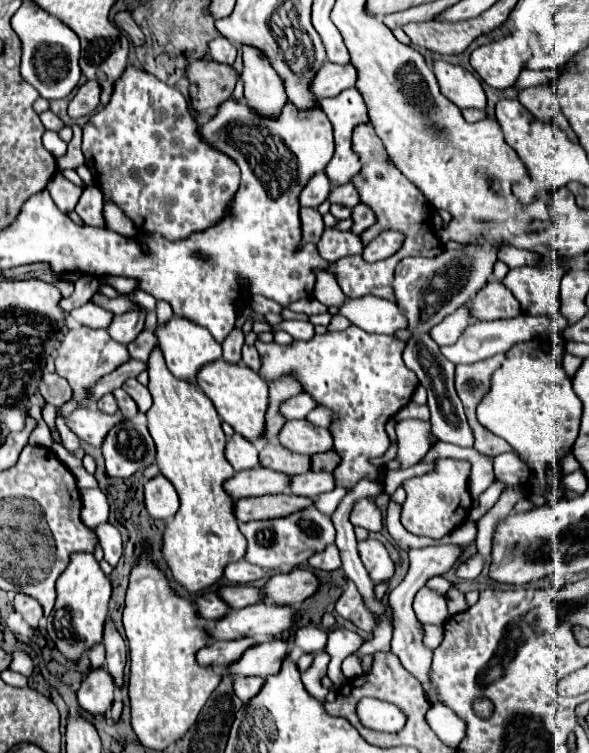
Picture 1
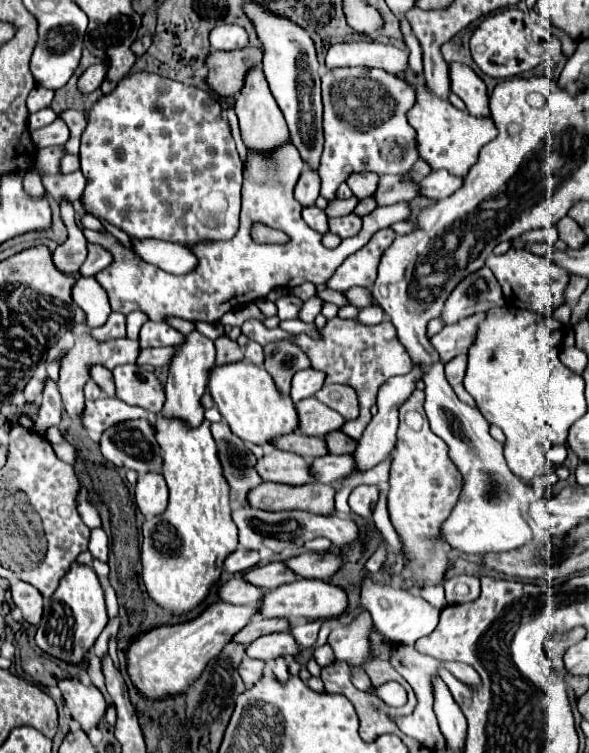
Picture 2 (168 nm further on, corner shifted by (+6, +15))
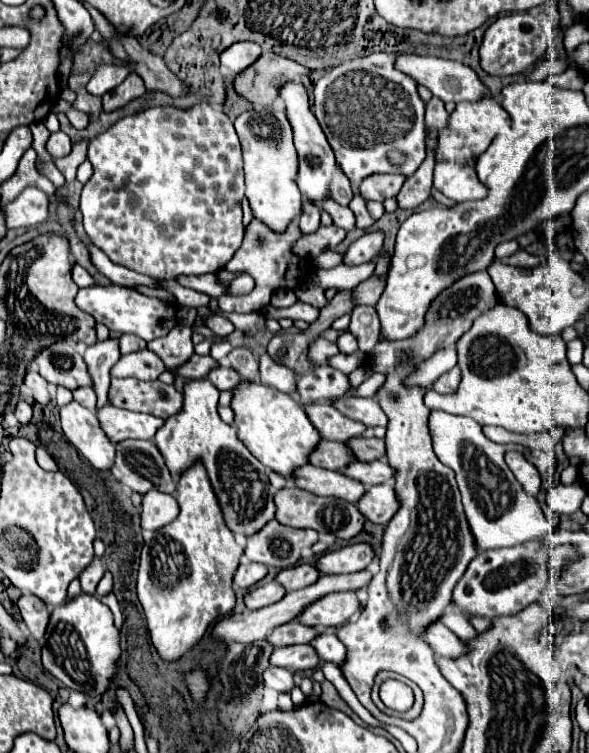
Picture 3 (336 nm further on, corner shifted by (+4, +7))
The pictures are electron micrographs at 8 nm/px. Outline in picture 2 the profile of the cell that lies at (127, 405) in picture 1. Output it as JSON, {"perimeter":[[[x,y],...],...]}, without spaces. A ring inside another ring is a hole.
{"perimeter":[[[95,365],[91,369],[91,379],[105,391],[105,395],[115,397],[115,381],[113,381],[113,373],[101,365]]]}

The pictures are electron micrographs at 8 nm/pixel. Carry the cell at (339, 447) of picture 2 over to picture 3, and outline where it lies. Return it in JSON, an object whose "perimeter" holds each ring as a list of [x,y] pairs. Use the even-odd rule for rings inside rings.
{"perimeter":[[[355,437],[347,441],[359,461],[375,461],[385,455],[385,439],[377,437]]]}

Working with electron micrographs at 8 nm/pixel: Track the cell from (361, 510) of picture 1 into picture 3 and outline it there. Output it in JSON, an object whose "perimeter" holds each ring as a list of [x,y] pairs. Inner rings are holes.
{"perimeter":[[[383,483],[383,485],[369,487],[357,505],[359,505],[359,511],[365,515],[365,519],[379,525],[387,525],[399,509],[399,499],[397,499],[395,487],[389,483]]]}

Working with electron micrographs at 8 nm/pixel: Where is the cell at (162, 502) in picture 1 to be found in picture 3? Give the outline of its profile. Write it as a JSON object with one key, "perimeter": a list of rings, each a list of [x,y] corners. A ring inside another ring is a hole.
{"perimeter":[[[151,491],[143,497],[143,515],[141,515],[141,527],[147,531],[157,531],[171,523],[179,515],[177,501],[159,491]]]}

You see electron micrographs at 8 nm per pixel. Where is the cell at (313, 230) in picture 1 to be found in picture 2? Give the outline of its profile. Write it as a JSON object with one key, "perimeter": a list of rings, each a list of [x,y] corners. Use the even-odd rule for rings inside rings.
{"perimeter":[[[315,205],[303,207],[303,219],[311,225],[311,229],[315,229],[319,233],[327,233],[327,215],[319,207],[315,207]]]}

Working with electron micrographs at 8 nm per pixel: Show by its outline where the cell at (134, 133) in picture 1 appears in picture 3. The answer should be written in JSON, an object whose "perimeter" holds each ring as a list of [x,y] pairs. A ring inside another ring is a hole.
{"perimeter":[[[195,105],[189,111],[179,111],[173,107],[153,107],[147,111],[141,111],[133,117],[119,119],[109,131],[101,133],[89,143],[87,159],[91,161],[95,173],[85,183],[81,193],[81,213],[83,213],[83,225],[85,233],[89,235],[91,243],[99,247],[113,263],[123,265],[127,269],[133,269],[137,273],[155,277],[155,279],[177,279],[179,275],[203,275],[203,273],[217,273],[221,271],[227,261],[235,255],[235,251],[241,247],[243,241],[243,211],[241,203],[245,197],[245,183],[243,183],[243,159],[241,159],[241,145],[235,133],[235,127],[231,119],[211,105]]]}

